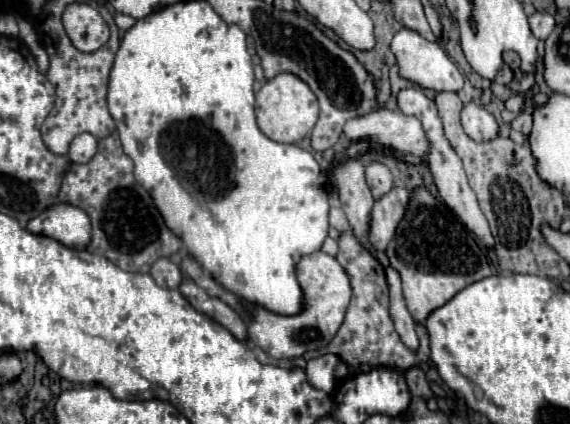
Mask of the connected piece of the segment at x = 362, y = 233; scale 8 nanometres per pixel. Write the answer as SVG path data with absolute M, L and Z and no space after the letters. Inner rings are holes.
M359 159L335 163L331 181L339 189L339 199L345 209L347 221L355 231L359 243L363 243L363 249L371 251L371 255L375 255L375 259L379 259L383 267L389 267L389 259L385 251L375 251L375 247L371 247L369 243L369 221L371 221L371 209L375 199L365 183L363 163Z

